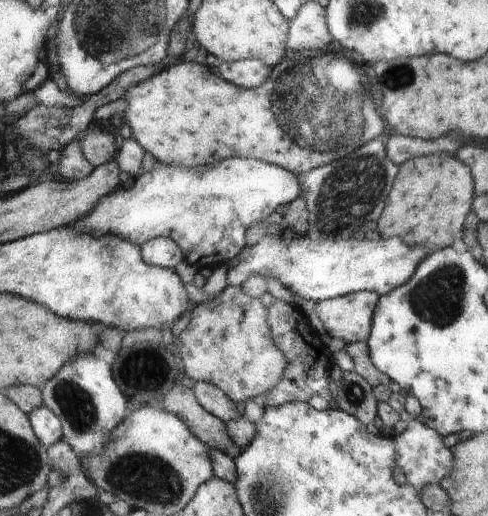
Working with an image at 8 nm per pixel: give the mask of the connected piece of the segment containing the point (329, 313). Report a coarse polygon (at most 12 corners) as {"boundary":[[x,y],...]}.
{"boundary":[[359,291],[316,304],[322,333],[366,343],[381,295]]}

